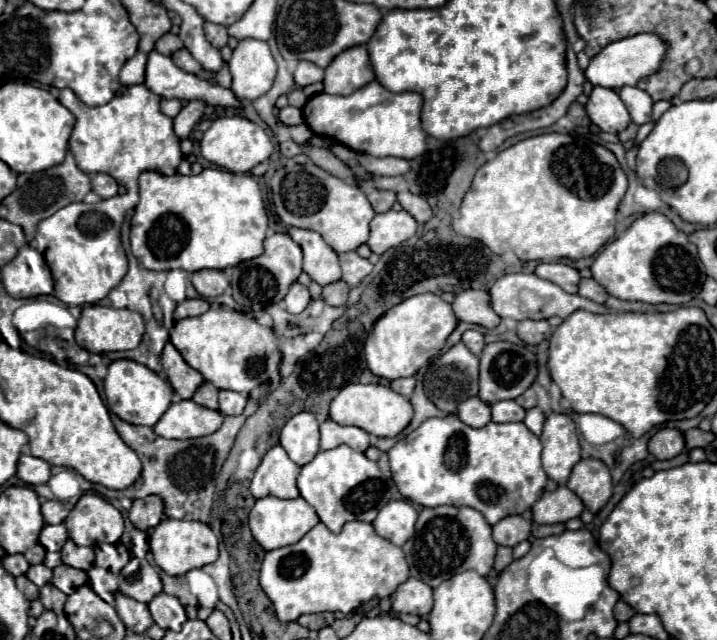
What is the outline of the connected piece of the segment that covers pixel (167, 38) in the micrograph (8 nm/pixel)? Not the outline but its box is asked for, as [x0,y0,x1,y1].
[156,34,184,56]

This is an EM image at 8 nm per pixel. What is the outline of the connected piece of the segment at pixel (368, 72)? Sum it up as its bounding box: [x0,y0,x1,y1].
[324,46,374,94]

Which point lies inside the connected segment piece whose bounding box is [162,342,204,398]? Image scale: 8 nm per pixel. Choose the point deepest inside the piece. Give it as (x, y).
(185, 380)

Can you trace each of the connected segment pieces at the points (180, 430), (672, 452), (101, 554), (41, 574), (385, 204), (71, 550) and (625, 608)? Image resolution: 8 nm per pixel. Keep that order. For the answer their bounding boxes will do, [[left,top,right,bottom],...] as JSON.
[[154,400,224,438],[648,428,686,460],[95,541,130,574],[26,564,52,586],[368,190,396,212],[60,540,94,570],[614,600,636,622]]

